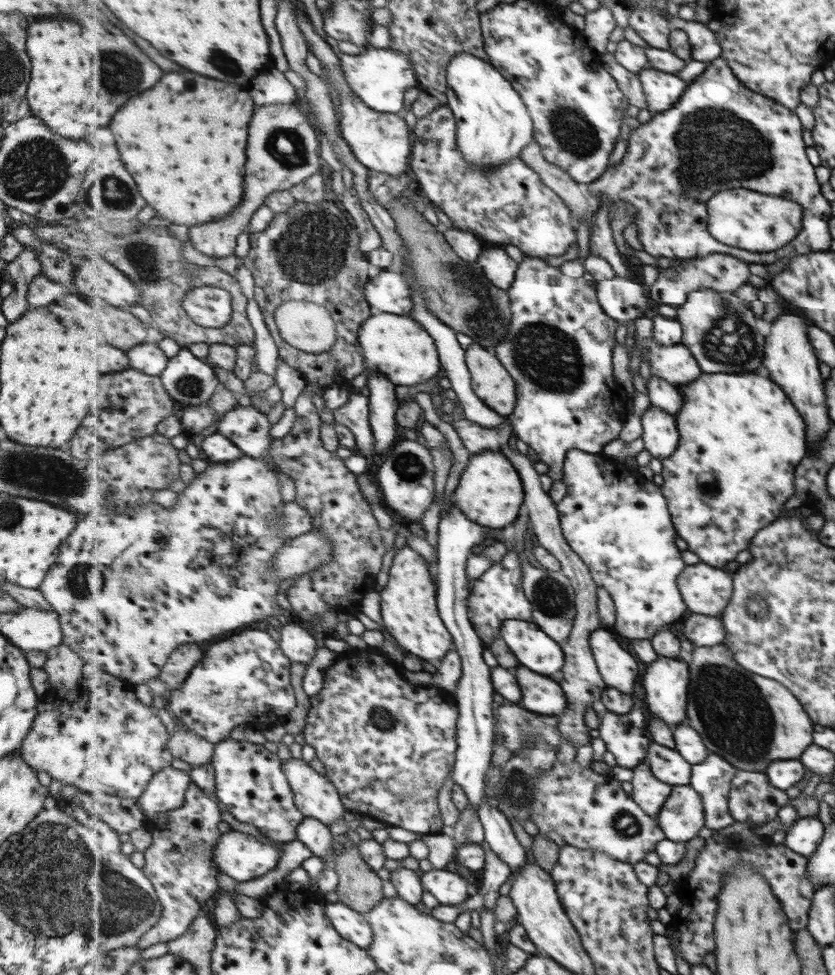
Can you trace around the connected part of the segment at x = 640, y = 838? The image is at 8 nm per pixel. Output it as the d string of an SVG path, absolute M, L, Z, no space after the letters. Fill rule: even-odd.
M557 760L553 768L539 775L533 792L531 820L541 836L554 840L560 847L569 844L600 850L617 860L635 864L645 861L650 852L656 852L659 842L666 839L658 819L649 816L623 790L619 780L598 773L591 766L581 767L575 761L563 764Z

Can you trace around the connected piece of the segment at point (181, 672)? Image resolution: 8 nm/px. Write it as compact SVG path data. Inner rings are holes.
M187 644L175 650L174 655L170 657L166 667L162 669L162 675L158 678L167 685L168 692L164 697L169 699L172 692L182 687L183 682L191 675L193 666L197 666L197 662L205 656L205 652L201 650L199 644Z

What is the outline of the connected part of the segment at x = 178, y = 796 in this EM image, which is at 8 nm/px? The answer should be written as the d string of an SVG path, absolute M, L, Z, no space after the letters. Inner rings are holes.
M173 766L157 772L138 800L148 823L151 824L157 815L181 808L191 784L190 773Z

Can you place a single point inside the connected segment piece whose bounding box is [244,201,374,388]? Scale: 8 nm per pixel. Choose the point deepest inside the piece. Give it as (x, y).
(312, 252)

